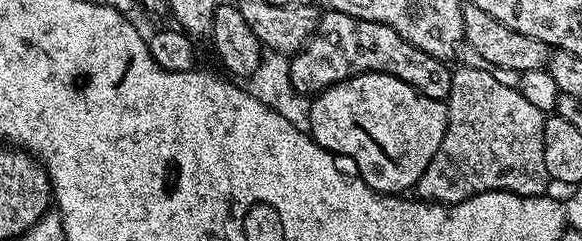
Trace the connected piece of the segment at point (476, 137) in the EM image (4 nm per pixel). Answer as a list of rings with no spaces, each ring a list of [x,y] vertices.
[[[453,69],[447,98],[449,118],[440,150],[417,180],[415,193],[422,201],[457,205],[480,193],[503,191],[520,197],[539,197],[550,188],[543,163],[543,127],[546,114],[523,99],[520,88],[504,86],[485,70]]]

